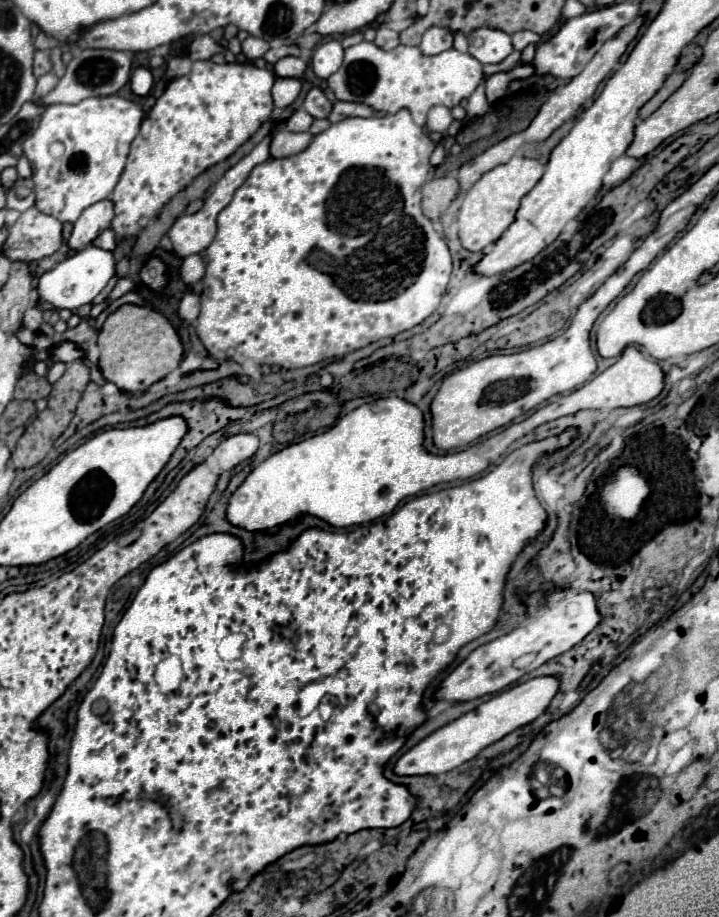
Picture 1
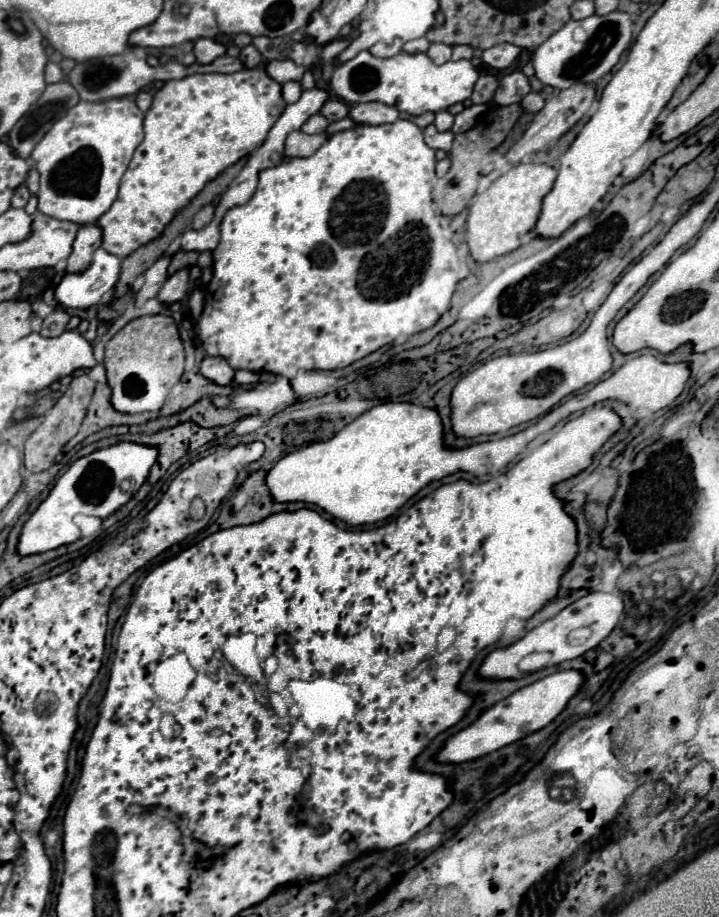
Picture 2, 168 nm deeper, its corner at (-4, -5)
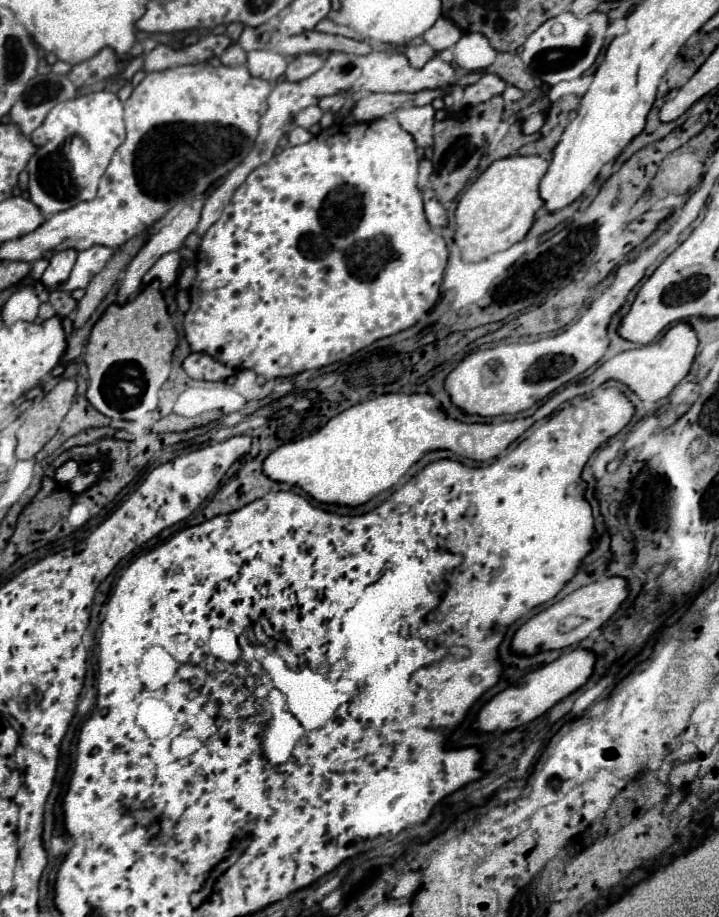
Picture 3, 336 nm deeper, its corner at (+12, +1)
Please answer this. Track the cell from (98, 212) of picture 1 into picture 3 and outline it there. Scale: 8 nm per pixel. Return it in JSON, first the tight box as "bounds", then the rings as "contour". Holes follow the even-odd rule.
{"bounds":[40,249,76,289],"contour":[[[64,249],[64,251],[58,251],[50,257],[50,263],[44,271],[44,275],[40,277],[40,281],[48,287],[48,289],[54,289],[58,287],[60,283],[64,283],[68,279],[68,273],[72,271],[72,265],[76,261],[76,249]]]}

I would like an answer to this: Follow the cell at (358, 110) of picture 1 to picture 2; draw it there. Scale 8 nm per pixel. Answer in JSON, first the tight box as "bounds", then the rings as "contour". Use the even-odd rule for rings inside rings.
{"bounds":[350,103,400,125],"contour":[[[358,103],[352,105],[350,117],[360,125],[384,125],[394,123],[400,117],[400,111],[398,107],[384,103]]]}

